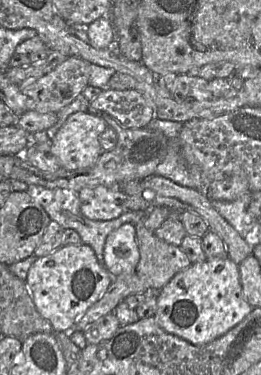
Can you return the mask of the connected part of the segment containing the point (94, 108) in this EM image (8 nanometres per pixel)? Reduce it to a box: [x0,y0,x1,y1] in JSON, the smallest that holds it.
[88,90,154,129]

